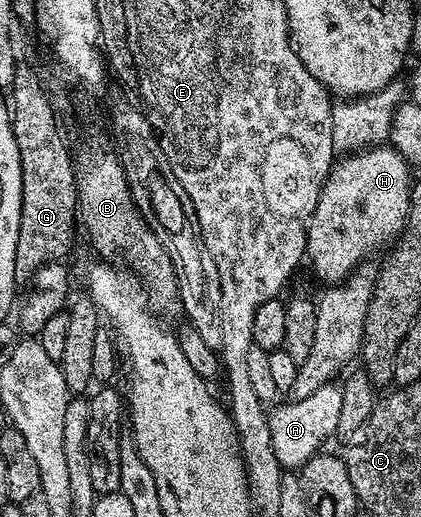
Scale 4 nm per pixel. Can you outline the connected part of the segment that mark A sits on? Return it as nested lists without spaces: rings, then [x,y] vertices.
[[[328,383],[320,385],[314,393],[307,396],[307,399],[289,401],[284,404],[278,404],[276,406],[278,409],[274,413],[272,410],[267,417],[271,431],[271,447],[275,451],[275,459],[279,459],[282,470],[297,471],[311,458],[317,456],[319,450],[324,446],[321,444],[329,436],[337,433],[341,390],[336,384]]]

